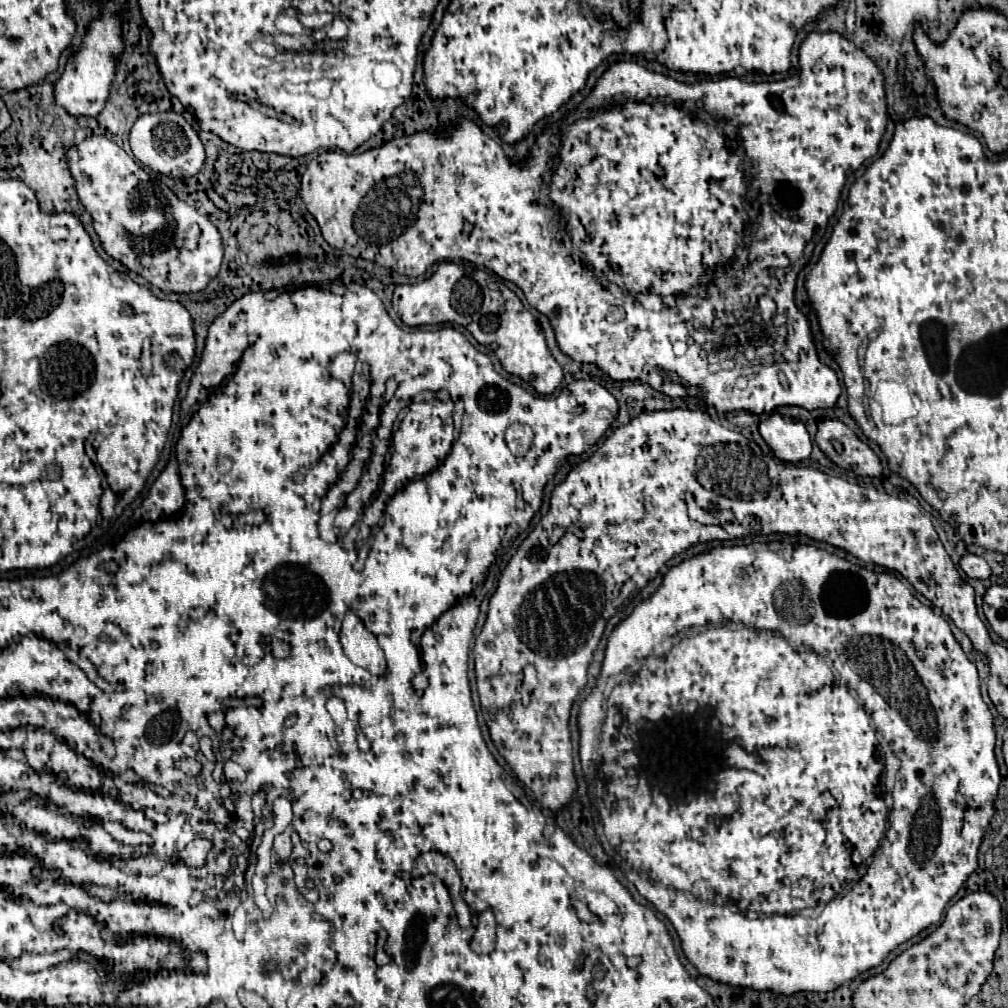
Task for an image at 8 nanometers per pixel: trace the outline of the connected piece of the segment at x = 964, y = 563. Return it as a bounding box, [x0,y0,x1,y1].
[959,554,991,580]

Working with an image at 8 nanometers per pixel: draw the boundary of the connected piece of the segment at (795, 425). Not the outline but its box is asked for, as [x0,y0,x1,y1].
[759,412,811,462]

